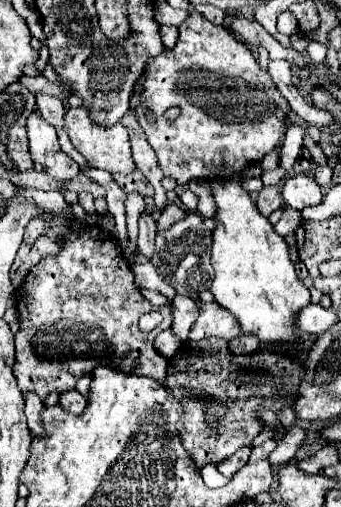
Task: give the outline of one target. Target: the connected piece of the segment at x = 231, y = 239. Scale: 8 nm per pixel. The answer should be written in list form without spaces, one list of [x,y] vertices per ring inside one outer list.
[[[237,175],[211,179],[211,189],[217,203],[215,229],[211,231],[211,265],[215,267],[211,293],[215,301],[237,317],[243,333],[253,333],[263,343],[299,341],[295,315],[299,307],[309,305],[311,295],[295,273],[289,255],[291,245],[275,233],[269,217],[259,215],[255,201],[249,191],[243,191]]]

